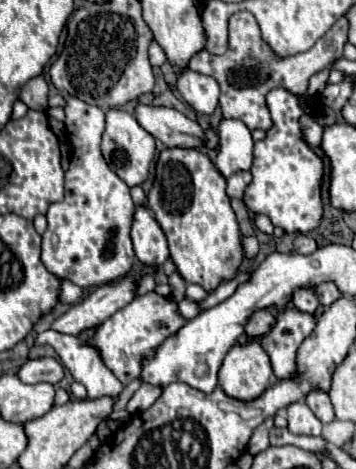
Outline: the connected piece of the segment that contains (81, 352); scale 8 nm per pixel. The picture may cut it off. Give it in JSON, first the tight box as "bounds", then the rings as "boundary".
{"bounds":[34,327,124,399],"boundary":[[[88,327],[86,331],[82,331],[78,335],[62,335],[60,331],[46,329],[46,331],[36,335],[34,347],[38,347],[38,345],[52,345],[56,349],[56,353],[60,355],[62,365],[72,373],[74,381],[78,381],[78,383],[82,383],[86,387],[90,399],[102,397],[102,395],[120,395],[124,385],[114,377],[114,373],[106,367],[106,363],[102,363],[102,357],[98,355],[98,349],[92,343],[88,343],[94,337],[94,331],[96,331],[96,327]]]}

